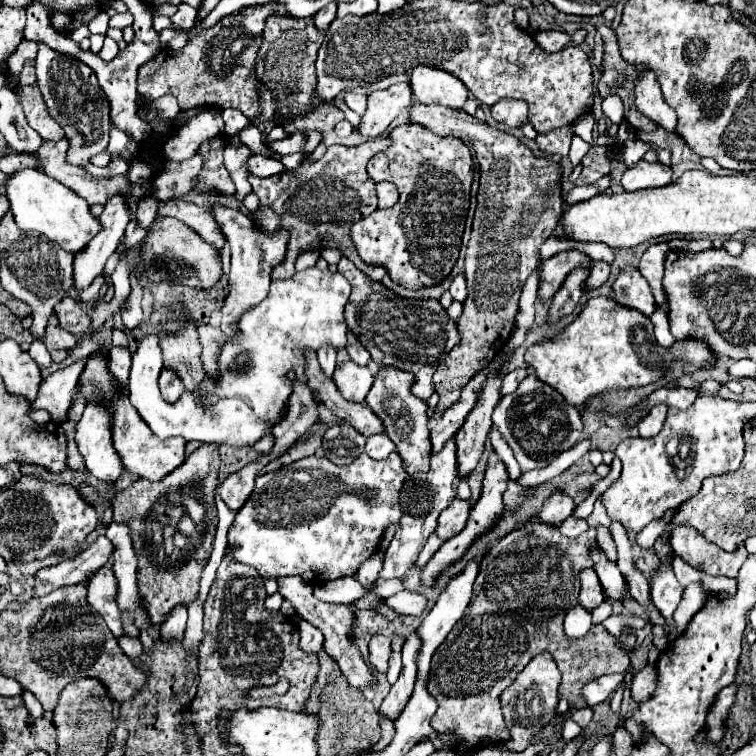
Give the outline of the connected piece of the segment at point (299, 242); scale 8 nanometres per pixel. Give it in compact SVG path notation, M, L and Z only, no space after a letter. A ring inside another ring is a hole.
M383 136L379 140L367 140L359 146L331 146L327 148L325 156L317 162L301 162L297 170L275 174L269 178L259 178L249 174L249 182L253 192L259 196L261 206L259 212L253 214L255 222L267 230L275 232L279 228L287 228L291 232L291 240L287 244L287 258L281 266L277 266L271 278L291 278L295 274L295 258L303 250L323 250L323 248L339 248L343 256L347 256L359 270L363 270L371 280L381 280L387 270L379 266L365 264L353 242L351 242L351 226L373 210L377 210L377 196L375 196L375 182L367 176L367 162L377 154L391 146L391 138Z

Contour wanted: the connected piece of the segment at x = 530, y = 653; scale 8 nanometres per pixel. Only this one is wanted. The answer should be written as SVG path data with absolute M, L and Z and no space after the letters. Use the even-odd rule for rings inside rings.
M527 522L521 528L507 534L503 540L499 540L481 560L479 574L473 584L471 604L467 606L463 618L455 624L447 640L435 650L431 662L429 692L437 698L439 704L433 716L433 728L437 732L449 732L455 728L457 736L455 752L473 752L485 738L495 738L499 742L509 740L509 728L503 720L499 696L507 686L511 686L511 682L527 666L527 662L541 652L551 652L561 670L563 680L559 686L559 696L571 704L577 704L579 708L585 706L581 688L587 682L603 674L629 676L629 654L623 652L619 640L605 628L593 626L583 638L567 638L563 632L563 618L567 610L573 604L577 604L577 596L581 590L579 572L587 566L593 566L589 554L595 548L595 544L597 544L595 528L589 528L577 538L567 538L555 526L543 522Z

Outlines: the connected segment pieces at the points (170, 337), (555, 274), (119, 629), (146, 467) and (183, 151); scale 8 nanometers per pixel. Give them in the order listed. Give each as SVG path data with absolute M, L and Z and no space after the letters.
M187 322L187 328L177 334L161 332L159 344L163 350L165 368L173 370L181 378L187 392L195 392L205 378L205 370L201 364L199 334L193 324Z
M567 250L559 252L553 258L545 260L541 264L541 284L539 284L539 298L549 300L555 296L555 292L563 286L567 276L575 268L591 268L593 260L579 250Z
M103 566L95 576L91 576L91 580L87 580L87 584L89 584L87 602L105 618L115 638L127 636L121 622L121 610L117 606L117 594L115 594L117 580L115 580L113 570L109 566Z
M119 396L115 408L115 426L113 426L113 442L115 448L123 460L123 466L129 472L135 472L141 478L147 480L161 480L163 476L171 474L175 468L179 468L185 462L185 440L183 438L171 438L167 442L159 440L143 420L139 420L139 414L135 408L131 408L131 402L125 396Z
M203 108L199 116L191 118L191 122L187 122L175 136L165 142L163 154L167 160L187 160L195 156L203 140L211 140L211 136L219 134L225 134L221 112L215 108Z

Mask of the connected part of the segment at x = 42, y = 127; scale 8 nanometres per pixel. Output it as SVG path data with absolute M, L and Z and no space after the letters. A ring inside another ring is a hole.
M37 84L17 88L15 92L19 94L19 100L21 100L23 108L25 108L27 122L29 122L29 126L33 130L37 130L45 140L61 140L65 136L63 128L47 114Z

